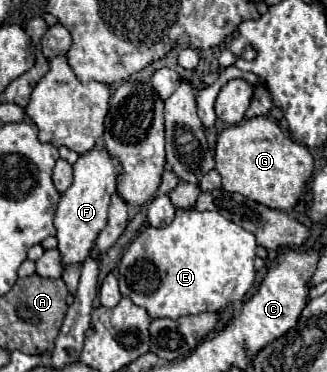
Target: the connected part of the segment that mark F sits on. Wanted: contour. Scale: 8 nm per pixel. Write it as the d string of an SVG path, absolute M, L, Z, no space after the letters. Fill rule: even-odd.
M93 148L79 156L79 160L73 164L73 184L63 192L61 202L55 212L55 228L57 228L57 250L61 252L61 264L73 266L81 264L95 244L95 238L99 230L107 224L107 210L109 210L109 198L113 192L117 192L117 174L121 172L115 158L107 154L107 150Z

